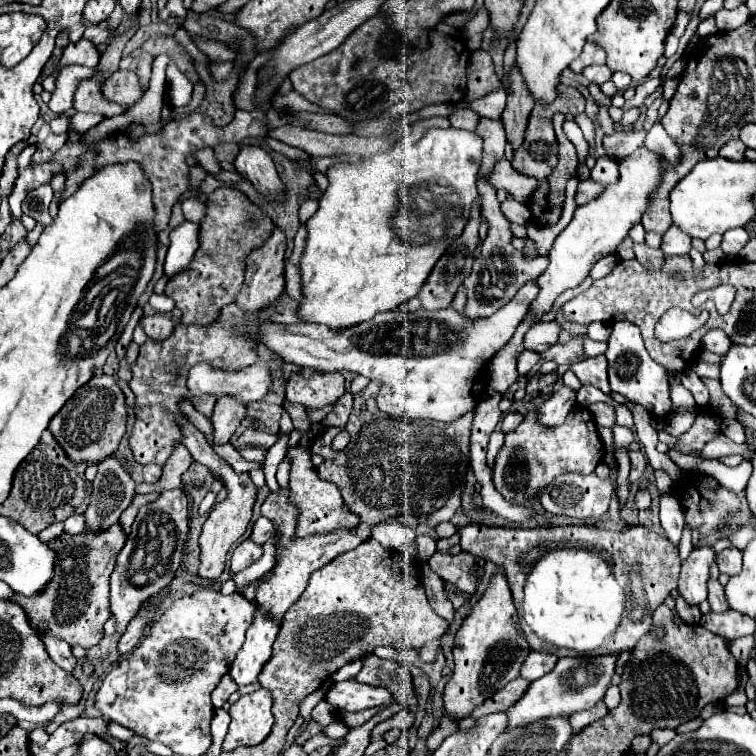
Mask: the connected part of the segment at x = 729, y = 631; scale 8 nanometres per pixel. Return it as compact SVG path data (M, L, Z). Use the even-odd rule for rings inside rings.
M731 610L725 614L709 612L701 618L701 624L707 630L711 630L711 632L727 638L727 640L735 640L735 638L741 638L741 636L755 632L755 620L749 618L747 614L737 612L737 610Z

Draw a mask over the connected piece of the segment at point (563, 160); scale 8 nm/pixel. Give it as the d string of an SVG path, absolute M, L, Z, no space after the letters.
M565 114L553 116L553 128L559 146L559 164L545 180L537 184L537 188L527 200L527 206L531 210L531 222L537 226L553 226L559 222L565 204L565 184L577 172L577 164L579 164L575 146L563 132L563 122L565 122Z

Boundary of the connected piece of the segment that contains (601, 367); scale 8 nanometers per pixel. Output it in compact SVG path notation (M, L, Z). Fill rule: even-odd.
M605 356L585 358L577 364L573 364L571 370L581 380L581 384L589 384L589 386L599 388L605 394L611 394L609 380L607 380L607 358Z

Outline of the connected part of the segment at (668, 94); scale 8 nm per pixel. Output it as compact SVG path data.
M683 72L674 78L668 79L664 84L663 84L663 93L662 93L662 98L664 100L667 100L668 102L671 100L671 98L674 96L677 86L679 85L679 82L681 80L681 76L683 75Z

